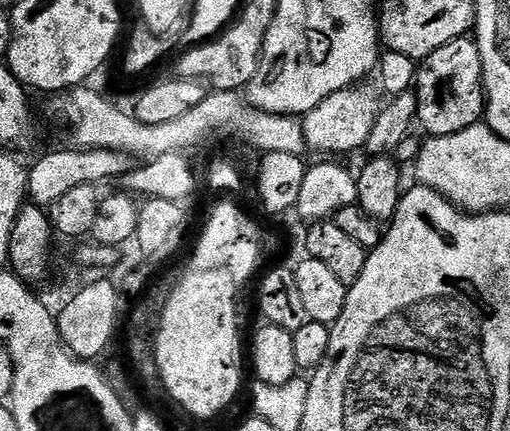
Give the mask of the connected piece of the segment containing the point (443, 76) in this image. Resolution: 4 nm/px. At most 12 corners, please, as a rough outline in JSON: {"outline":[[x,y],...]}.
{"outline":[[457,38],[421,59],[419,127],[452,136],[483,121],[480,48]]}

